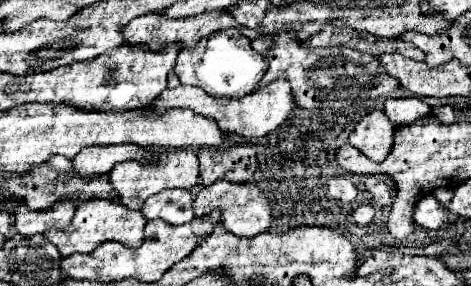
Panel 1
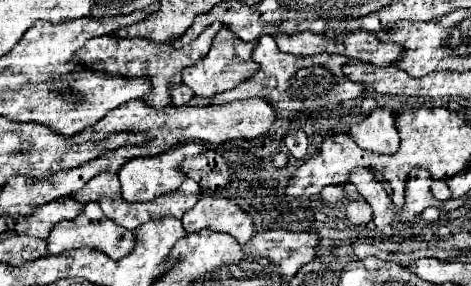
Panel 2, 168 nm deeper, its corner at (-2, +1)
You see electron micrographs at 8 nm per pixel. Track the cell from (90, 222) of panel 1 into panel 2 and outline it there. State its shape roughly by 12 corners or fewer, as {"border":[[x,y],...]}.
{"border":[[98,203],[54,225],[52,255],[92,247],[112,259],[128,255],[134,231],[114,225]]}

